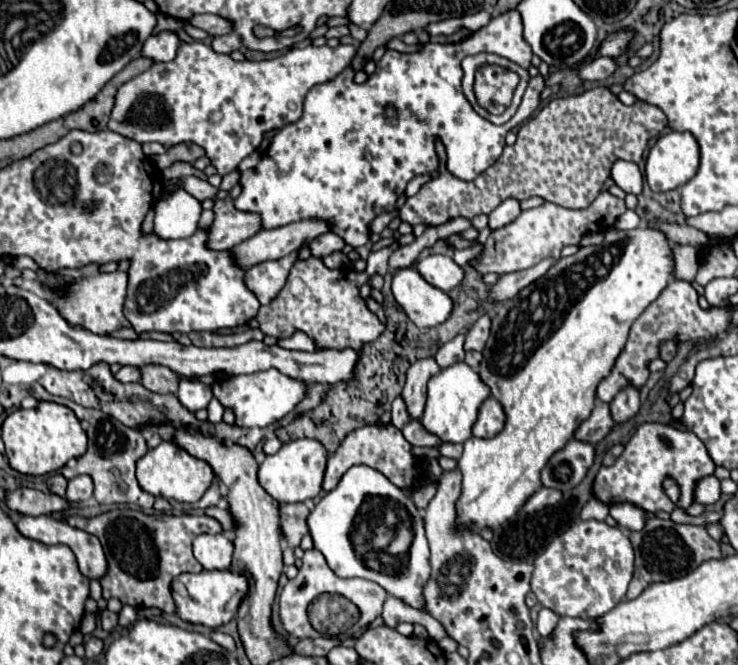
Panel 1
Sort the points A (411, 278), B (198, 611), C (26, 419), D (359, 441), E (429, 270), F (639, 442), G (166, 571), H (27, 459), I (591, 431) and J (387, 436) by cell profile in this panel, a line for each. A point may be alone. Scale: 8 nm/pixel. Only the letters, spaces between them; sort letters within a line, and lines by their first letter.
A
B
C H
D J
E
F
G
I

